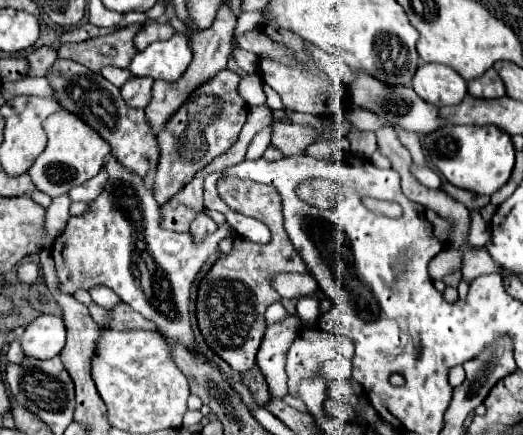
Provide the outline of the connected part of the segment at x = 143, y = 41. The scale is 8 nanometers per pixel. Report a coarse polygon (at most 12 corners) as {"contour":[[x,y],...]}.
{"contour":[[147,22],[133,42],[137,50],[173,36],[169,24]]}

